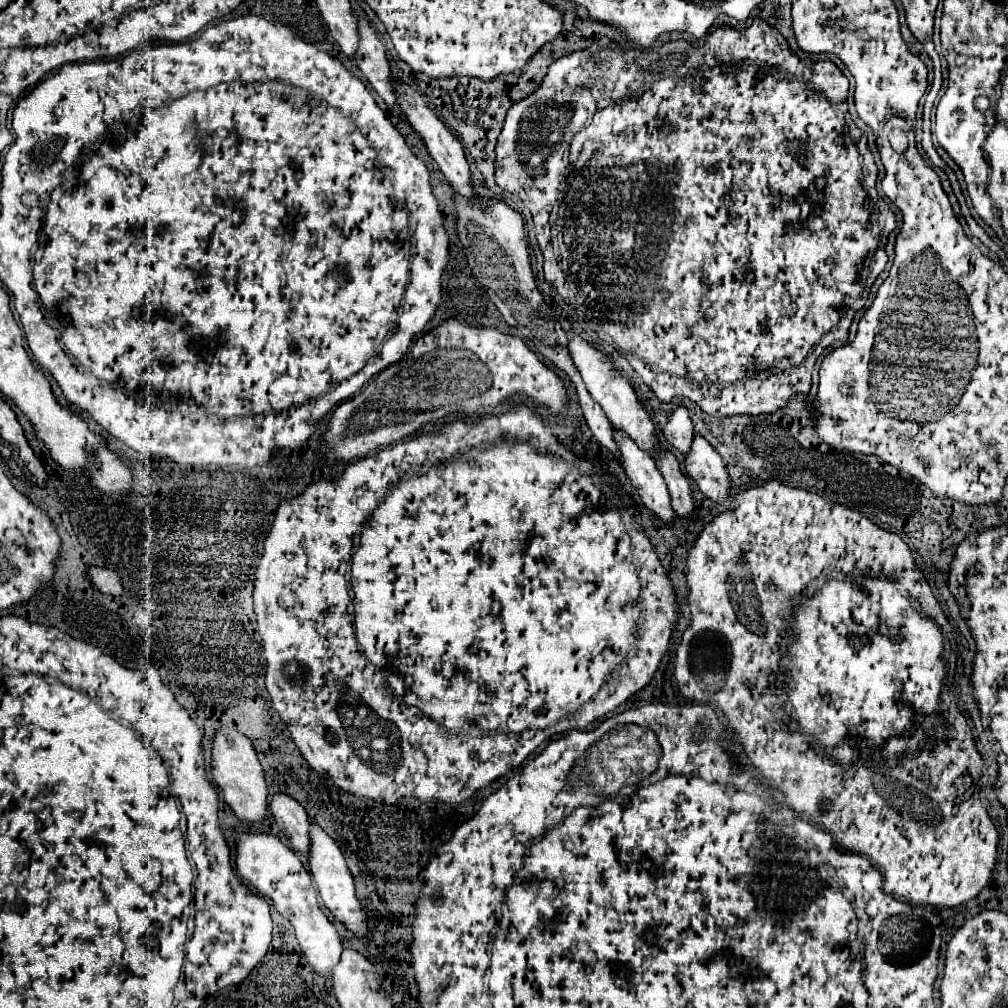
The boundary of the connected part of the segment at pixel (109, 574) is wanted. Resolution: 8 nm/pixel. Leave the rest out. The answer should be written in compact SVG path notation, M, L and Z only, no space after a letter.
M90 566L86 572L86 580L90 582L90 586L96 592L102 592L102 594L108 594L114 598L122 596L122 592L124 592L124 586L122 586L122 580L118 578L118 574L114 570L108 570L102 566Z

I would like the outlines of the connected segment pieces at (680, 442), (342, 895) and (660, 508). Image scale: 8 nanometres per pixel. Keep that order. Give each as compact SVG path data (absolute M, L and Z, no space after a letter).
M684 406L676 408L670 418L668 418L668 424L662 428L662 434L664 438L676 448L680 450L682 454L690 452L690 444L696 436L694 432L694 426L692 426L692 420L688 416L688 410Z
M312 822L312 828L310 828L310 836L312 836L312 844L310 844L310 870L312 870L314 882L316 882L318 890L320 890L320 896L324 900L326 908L356 938L366 938L368 936L368 918L366 918L364 908L360 906L360 900L356 898L354 880L352 880L352 874L350 874L350 870L346 866L346 860L344 860L340 848L338 848L338 844L326 832L322 832L322 828L316 826L314 822Z
M614 430L614 438L622 450L622 466L632 480L632 486L640 494L642 504L662 522L672 524L676 520L676 512L672 510L666 482L658 472L654 460L650 460L650 456L642 452L626 434Z

